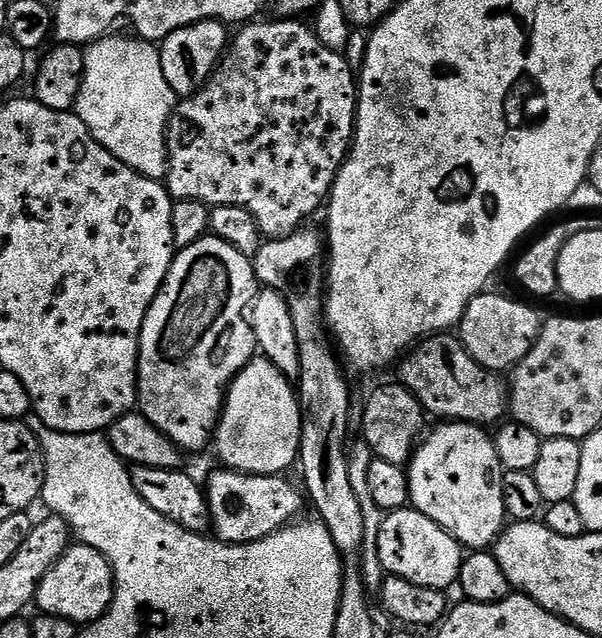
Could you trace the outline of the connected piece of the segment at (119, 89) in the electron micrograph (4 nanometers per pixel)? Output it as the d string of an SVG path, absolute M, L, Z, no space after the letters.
M105 35L84 49L84 78L78 91L75 114L86 123L90 135L110 155L126 163L136 173L163 182L168 175L168 120L178 104L175 91L162 75L159 48L153 42L135 35L112 37Z

